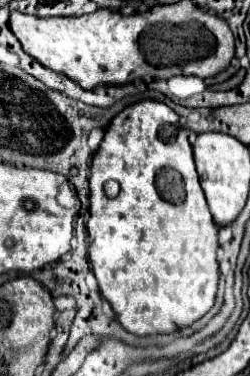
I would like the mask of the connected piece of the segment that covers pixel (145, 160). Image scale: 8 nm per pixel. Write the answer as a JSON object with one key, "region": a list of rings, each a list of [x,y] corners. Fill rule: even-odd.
{"region":[[[143,99],[139,103],[133,103],[129,107],[125,107],[119,115],[113,117],[113,121],[109,123],[109,127],[105,129],[105,137],[99,145],[99,149],[93,155],[91,161],[91,177],[89,177],[89,223],[87,223],[87,231],[89,231],[89,239],[91,239],[91,247],[89,247],[89,261],[91,261],[91,269],[99,281],[99,291],[101,295],[111,303],[113,311],[117,313],[117,319],[121,321],[121,325],[135,333],[135,335],[151,335],[151,333],[171,333],[179,327],[191,325],[193,321],[197,321],[199,317],[203,317],[215,303],[215,293],[217,293],[217,281],[219,281],[219,263],[217,263],[217,229],[215,223],[211,221],[211,213],[207,207],[207,201],[203,197],[201,185],[199,185],[199,175],[195,171],[195,161],[193,161],[193,153],[191,153],[191,145],[187,141],[187,131],[179,125],[179,115],[167,107],[161,101],[155,99]],[[109,179],[119,181],[121,191],[117,197],[109,199],[103,191],[105,183]]]}

